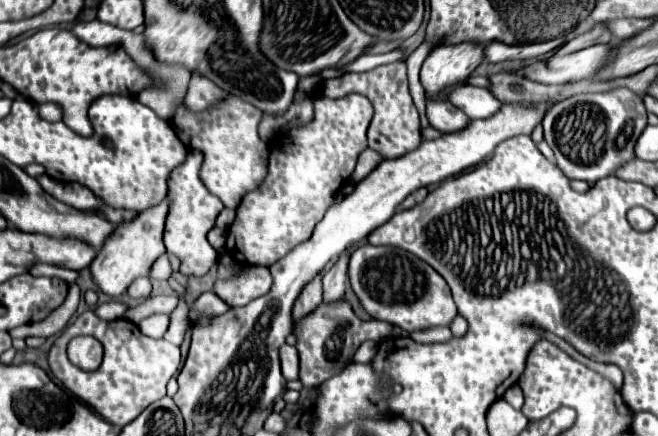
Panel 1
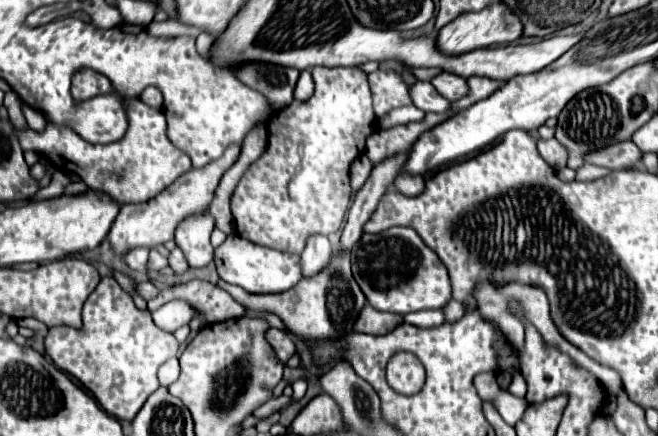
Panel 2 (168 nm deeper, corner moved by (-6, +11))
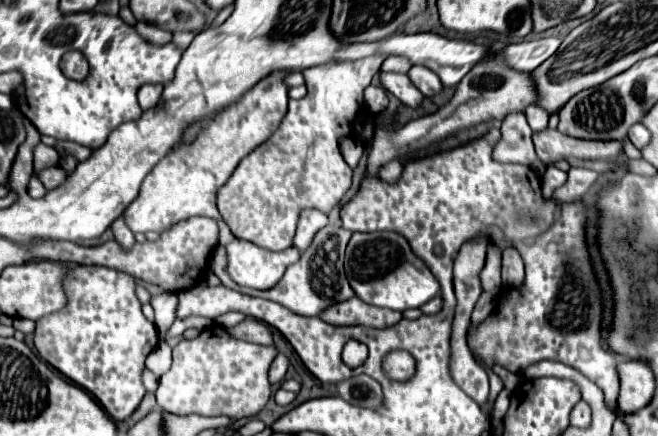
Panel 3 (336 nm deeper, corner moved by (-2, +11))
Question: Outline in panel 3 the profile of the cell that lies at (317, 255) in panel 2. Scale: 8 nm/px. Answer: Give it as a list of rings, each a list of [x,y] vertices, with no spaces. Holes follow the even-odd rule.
[[[308,208],[306,212],[302,212],[302,216],[298,218],[298,228],[296,228],[296,236],[294,236],[294,246],[296,246],[300,252],[304,252],[304,250],[310,246],[314,234],[316,234],[320,228],[324,228],[326,224],[328,224],[328,216],[326,216],[324,212],[318,212],[316,208]]]

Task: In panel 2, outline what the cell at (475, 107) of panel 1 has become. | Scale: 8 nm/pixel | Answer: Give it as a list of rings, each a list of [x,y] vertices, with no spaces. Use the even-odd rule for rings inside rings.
[[[442,72],[436,78],[432,78],[430,82],[450,102],[456,102],[456,100],[468,96],[468,82],[462,76],[456,76],[456,74],[450,74],[450,72]]]

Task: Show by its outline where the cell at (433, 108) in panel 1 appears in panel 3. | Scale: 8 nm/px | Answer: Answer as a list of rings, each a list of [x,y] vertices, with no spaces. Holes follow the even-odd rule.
[[[380,72],[380,82],[382,86],[392,92],[402,104],[408,104],[412,108],[420,106],[422,102],[422,92],[418,92],[418,88],[414,88],[414,84],[410,82],[410,78],[406,74],[398,74],[398,72]]]

